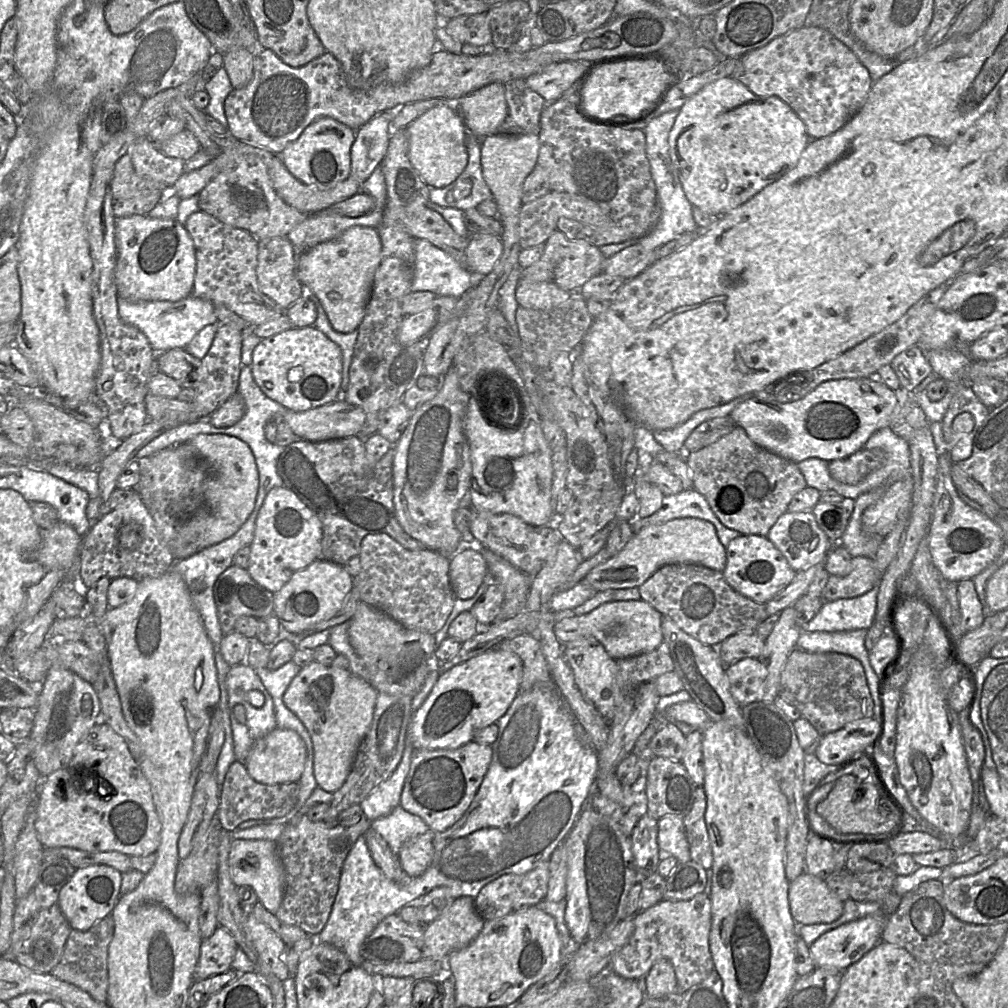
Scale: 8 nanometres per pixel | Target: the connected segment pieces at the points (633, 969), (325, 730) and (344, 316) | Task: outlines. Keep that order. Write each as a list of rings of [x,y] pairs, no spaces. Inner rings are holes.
[[[705,893],[696,895],[686,901],[662,900],[633,917],[634,931],[628,942],[612,957],[609,970],[629,979],[643,980],[652,966],[662,960],[669,960],[675,970],[679,994],[684,994],[693,986],[704,981],[714,970],[714,962],[710,951],[709,935],[711,930],[711,899]]]
[[[314,660],[302,667],[284,694],[286,706],[307,728],[314,746],[314,775],[317,785],[331,793],[342,787],[351,772],[358,748],[365,738],[372,720],[378,693],[368,681],[348,669],[325,666]]]
[[[352,226],[339,237],[318,243],[298,254],[297,277],[305,289],[319,299],[335,331],[351,333],[361,324],[381,261],[381,251],[376,229]]]

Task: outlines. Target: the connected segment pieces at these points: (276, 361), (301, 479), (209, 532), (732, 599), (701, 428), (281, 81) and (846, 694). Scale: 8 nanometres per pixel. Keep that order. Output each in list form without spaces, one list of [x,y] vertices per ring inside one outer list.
[[[314,325],[293,327],[264,338],[253,351],[252,374],[270,399],[287,410],[302,412],[334,402],[342,382],[341,348]]]
[[[351,436],[346,438],[331,439],[325,441],[309,441],[305,439],[297,439],[295,442],[286,446],[278,458],[277,471],[280,475],[283,484],[286,488],[293,491],[319,518],[322,524],[323,537],[321,542],[321,553],[319,559],[335,562],[340,565],[344,565],[349,559],[354,556],[358,556],[361,550],[361,542],[363,538],[369,534],[387,534],[403,547],[417,551],[424,548],[419,541],[408,535],[399,524],[393,503],[394,498],[394,485],[393,485],[393,460],[394,449],[391,448],[374,466],[368,461],[366,456],[366,449],[364,439],[361,436]]]
[[[199,434],[192,439],[188,441],[189,444],[191,444],[197,451],[199,457],[204,460],[207,465],[211,469],[211,475],[207,479],[207,481],[204,484],[204,505],[201,509],[201,511],[192,514],[192,515],[183,515],[181,516],[183,520],[179,520],[179,523],[176,526],[176,531],[175,531],[175,540],[173,539],[171,541],[171,551],[174,556],[174,562],[176,560],[182,560],[185,558],[188,558],[189,556],[207,548],[213,545],[216,545],[230,537],[232,537],[241,527],[242,525],[247,521],[248,517],[252,513],[255,504],[256,504],[256,498],[258,494],[258,489],[259,489],[259,474],[258,474],[258,469],[255,461],[255,457],[250,449],[250,447],[242,440],[240,440],[237,437],[234,436],[229,436],[225,434]]]
[[[666,564],[639,587],[641,599],[702,644],[715,647],[729,636],[754,633],[769,616],[765,605],[733,590],[721,572],[698,564]]]
[[[730,416],[707,420],[700,424],[686,439],[684,451],[690,453],[709,446],[730,433],[735,427]]]
[[[258,48],[254,53],[252,80],[243,88],[233,89],[224,103],[228,132],[237,140],[262,147],[274,154],[280,154],[288,143],[296,140],[307,126],[321,117],[333,118],[356,131],[377,114],[399,108],[403,104],[429,98],[458,99],[491,83],[504,84],[513,79],[526,79],[548,66],[529,60],[523,50],[514,48],[486,49],[485,53],[475,56],[436,50],[428,66],[412,72],[403,82],[381,84],[368,90],[358,90],[348,84],[341,64],[329,52],[325,52],[301,67],[287,65],[270,49]]]
[[[795,648],[781,672],[779,697],[797,708],[820,735],[873,716],[873,701],[863,667],[858,660],[845,654],[808,653]]]

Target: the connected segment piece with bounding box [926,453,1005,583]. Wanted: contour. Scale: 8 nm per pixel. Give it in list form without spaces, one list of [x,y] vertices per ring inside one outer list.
[[[950,453],[938,455],[936,495],[932,521],[927,530],[933,564],[947,580],[973,579],[1000,554],[1005,543],[1001,528],[988,516],[971,508],[961,499],[952,481]]]

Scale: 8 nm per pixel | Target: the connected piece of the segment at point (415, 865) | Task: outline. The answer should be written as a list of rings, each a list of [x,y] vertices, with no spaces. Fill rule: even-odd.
[[[427,832],[412,837],[402,846],[398,856],[403,870],[410,877],[422,875],[430,865],[434,855],[433,835],[433,832]]]

